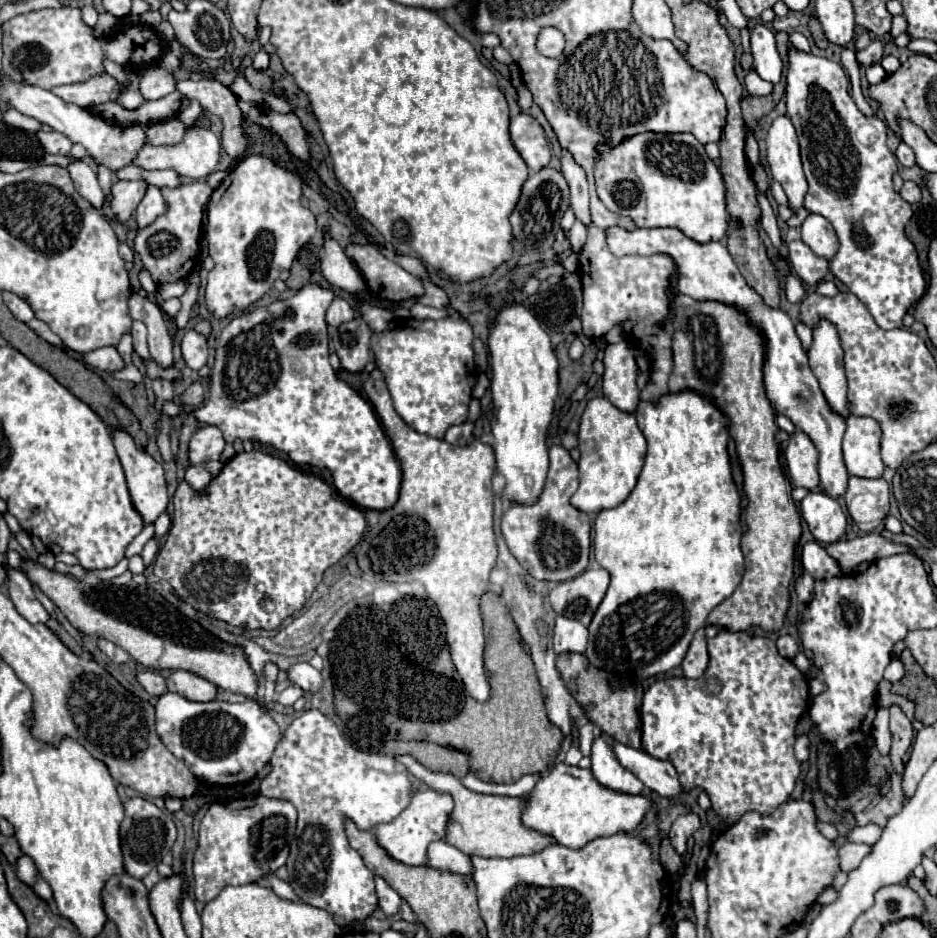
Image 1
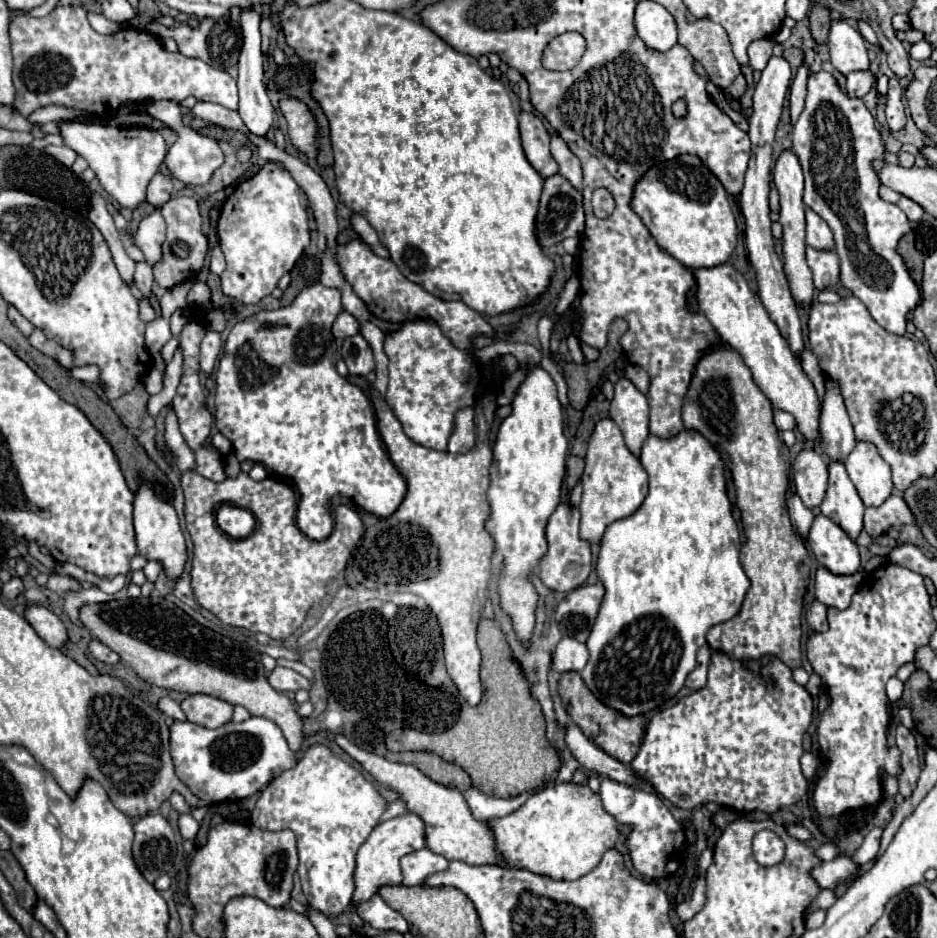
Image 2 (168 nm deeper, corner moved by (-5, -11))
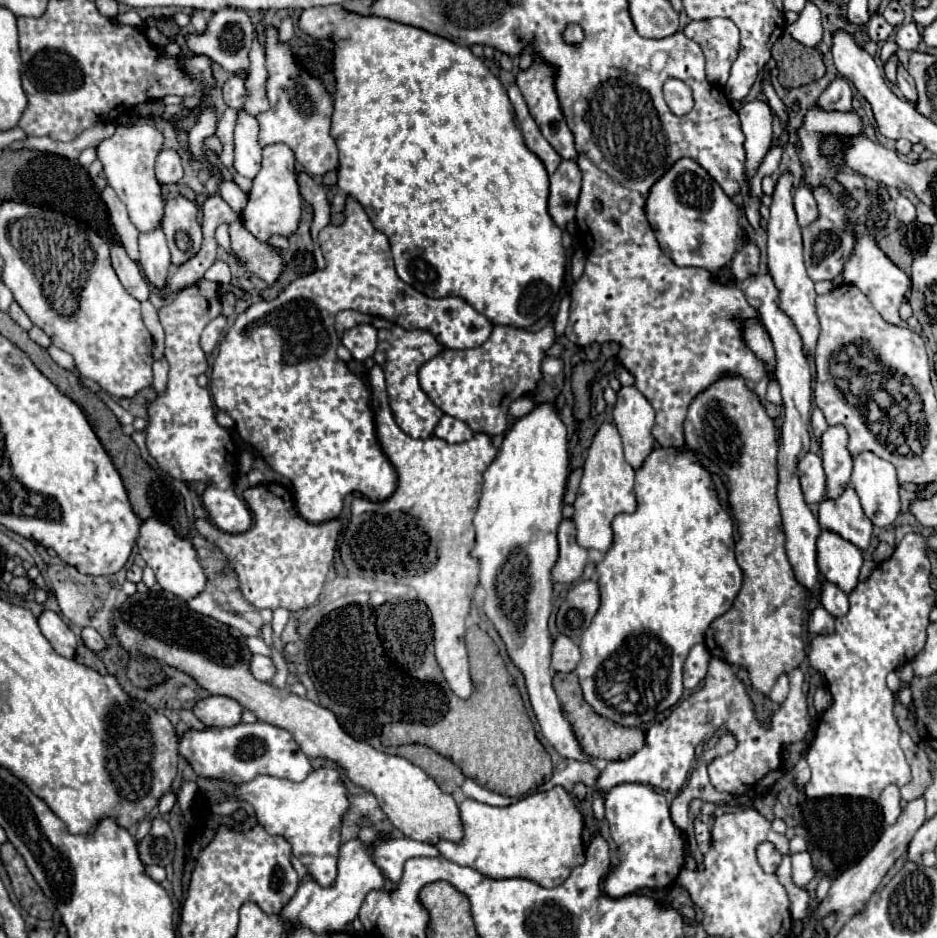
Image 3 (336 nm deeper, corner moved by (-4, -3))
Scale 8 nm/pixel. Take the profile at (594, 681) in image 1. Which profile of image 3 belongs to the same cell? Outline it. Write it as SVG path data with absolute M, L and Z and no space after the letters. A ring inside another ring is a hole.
M571 671L567 675L563 673L555 673L553 677L553 687L557 689L557 697L561 703L561 709L565 713L565 717L569 719L569 723L573 725L573 731L583 747L583 751L589 757L597 757L597 759L607 759L607 761L615 761L615 759L627 759L631 757L635 751L639 751L645 743L645 733L639 727L625 727L625 725L615 725L613 721L607 721L605 717L599 717L591 705L587 705L587 701L583 701L583 693L579 687L579 679L577 675Z

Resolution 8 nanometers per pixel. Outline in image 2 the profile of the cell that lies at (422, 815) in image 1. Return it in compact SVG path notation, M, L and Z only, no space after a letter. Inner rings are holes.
M406 813L376 825L356 853L356 871L354 871L356 889L352 895L352 905L368 901L384 885L400 885L400 857L418 851L422 847L424 847L424 823L416 815Z

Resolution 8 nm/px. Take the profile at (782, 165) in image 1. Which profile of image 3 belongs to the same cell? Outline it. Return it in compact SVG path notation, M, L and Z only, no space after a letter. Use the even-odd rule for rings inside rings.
M785 171L777 185L775 185L775 193L773 193L773 203L771 203L771 217L767 221L767 267L769 273L777 285L777 289L781 291L779 297L779 305L781 309L793 319L803 345L805 345L805 353L809 355L815 349L817 343L817 335L819 335L819 319L817 319L817 311L815 311L815 289L813 289L813 281L809 279L807 271L805 271L805 263L803 263L803 241L801 241L801 227L797 223L795 217L795 207L793 207L793 175L791 171Z

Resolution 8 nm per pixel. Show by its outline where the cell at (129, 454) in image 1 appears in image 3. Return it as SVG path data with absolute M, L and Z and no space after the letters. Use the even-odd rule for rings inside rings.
M157 517L143 519L141 529L139 529L137 547L139 547L139 553L145 559L145 563L155 571L157 583L165 591L169 591L181 599L191 599L197 593L205 591L205 575L203 575L203 569L197 561L197 555L195 555L191 541L183 539L171 525L163 523Z

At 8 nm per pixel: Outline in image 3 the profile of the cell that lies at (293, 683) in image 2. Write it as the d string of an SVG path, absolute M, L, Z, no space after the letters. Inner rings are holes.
M253 655L253 659L251 659L251 673L253 673L259 681L269 683L269 681L275 677L275 671L277 671L277 669L275 669L271 657Z

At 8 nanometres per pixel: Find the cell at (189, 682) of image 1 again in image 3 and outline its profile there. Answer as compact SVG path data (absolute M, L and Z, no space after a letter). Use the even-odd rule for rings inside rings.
M209 695L207 699L199 699L193 707L193 713L201 723L217 727L237 725L241 719L241 711L243 707L235 699L221 695Z

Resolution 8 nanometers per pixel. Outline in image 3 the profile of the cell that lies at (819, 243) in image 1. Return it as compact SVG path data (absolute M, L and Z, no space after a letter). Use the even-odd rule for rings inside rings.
M797 187L793 193L793 199L795 199L795 211L797 211L799 225L801 227L811 225L811 221L819 217L819 209L817 209L817 201L813 193L807 187Z

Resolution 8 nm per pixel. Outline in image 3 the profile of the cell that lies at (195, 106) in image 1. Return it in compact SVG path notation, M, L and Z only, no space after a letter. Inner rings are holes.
M125 125L117 127L109 139L97 145L97 159L103 163L103 173L109 185L115 189L117 197L127 205L129 219L139 231L149 231L157 227L163 219L161 185L155 179L153 165L163 149L163 133L153 125Z

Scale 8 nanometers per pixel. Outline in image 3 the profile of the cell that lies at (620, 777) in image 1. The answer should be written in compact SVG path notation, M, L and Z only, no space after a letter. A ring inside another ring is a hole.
M643 783L615 785L605 793L605 817L609 821L611 837L619 847L619 867L605 879L605 893L623 897L643 887L663 889L675 883L683 863L685 849L681 831L671 821L669 805L663 793Z

